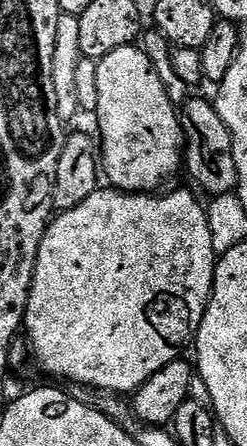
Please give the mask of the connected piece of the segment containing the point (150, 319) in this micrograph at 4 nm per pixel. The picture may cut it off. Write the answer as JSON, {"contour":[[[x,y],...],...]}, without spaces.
{"contour":[[[98,188],[83,200],[83,204],[75,204],[75,208],[60,211],[50,221],[45,230],[43,240],[39,244],[39,256],[35,264],[35,276],[29,293],[29,303],[25,313],[24,329],[29,330],[28,345],[32,357],[49,374],[57,378],[66,378],[69,382],[78,382],[81,388],[92,388],[118,396],[132,395],[159,368],[167,368],[167,364],[178,361],[182,357],[181,349],[194,341],[199,324],[205,315],[205,305],[209,303],[209,293],[213,290],[213,273],[217,267],[219,255],[212,248],[211,228],[208,227],[206,207],[196,198],[192,189],[173,190],[170,194],[162,192],[146,192],[144,194],[126,194],[116,188]]]}

